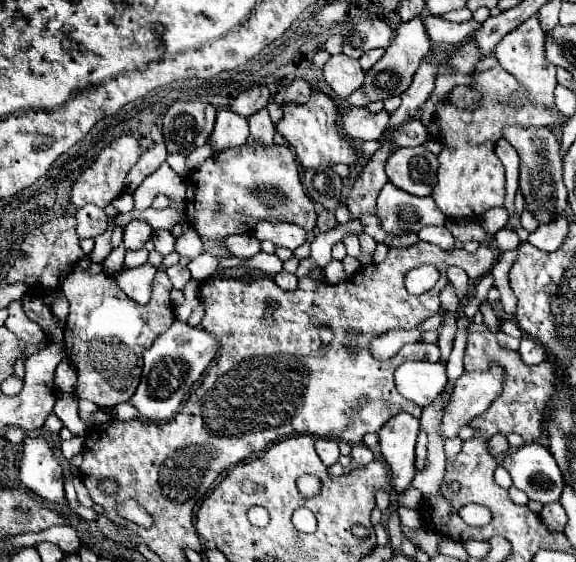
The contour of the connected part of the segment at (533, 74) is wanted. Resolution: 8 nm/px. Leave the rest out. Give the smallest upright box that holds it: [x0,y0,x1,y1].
[495,16,557,106]

